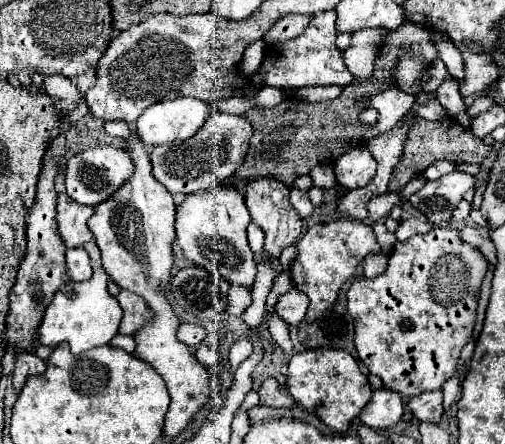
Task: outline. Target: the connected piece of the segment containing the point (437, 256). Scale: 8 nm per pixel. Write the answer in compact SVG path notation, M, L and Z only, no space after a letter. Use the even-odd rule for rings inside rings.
M433 228L407 242L397 242L389 254L389 266L381 276L375 280L357 276L347 290L347 310L355 322L355 348L367 370L379 376L387 388L409 398L427 390L441 390L441 386L457 374L461 350L473 334L477 298L485 272L485 256L475 246L463 242L457 230ZM403 322L411 326L403 328Z

